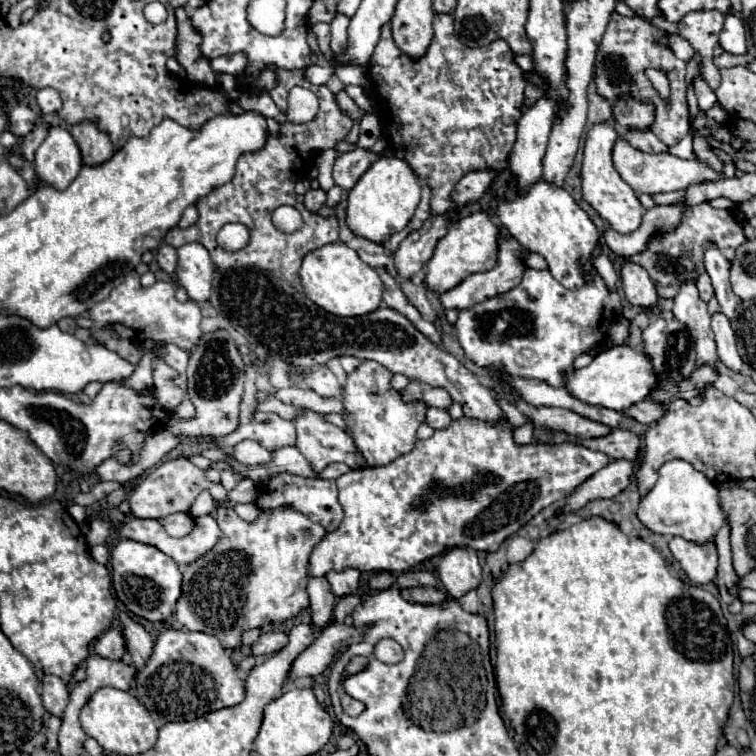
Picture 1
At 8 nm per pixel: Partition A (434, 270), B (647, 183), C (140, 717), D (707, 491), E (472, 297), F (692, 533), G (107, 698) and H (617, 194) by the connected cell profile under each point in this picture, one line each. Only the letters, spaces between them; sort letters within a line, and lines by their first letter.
A
B
C G
D F
E
H

